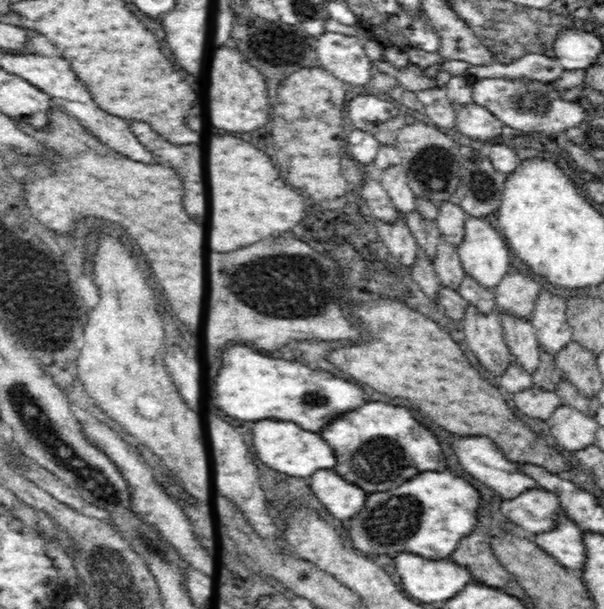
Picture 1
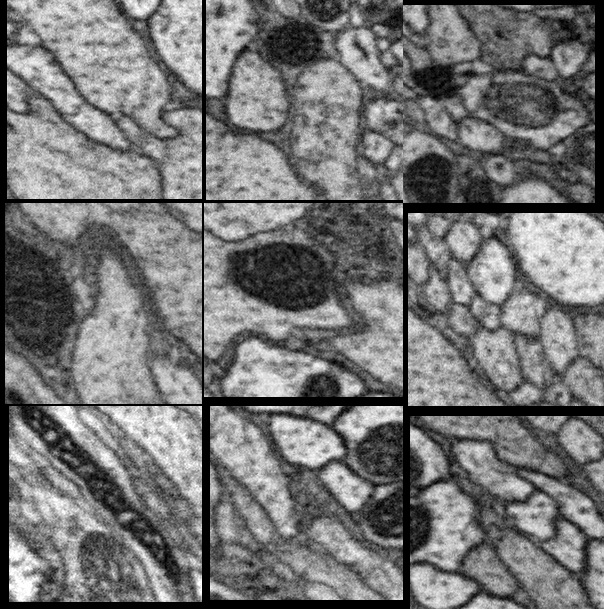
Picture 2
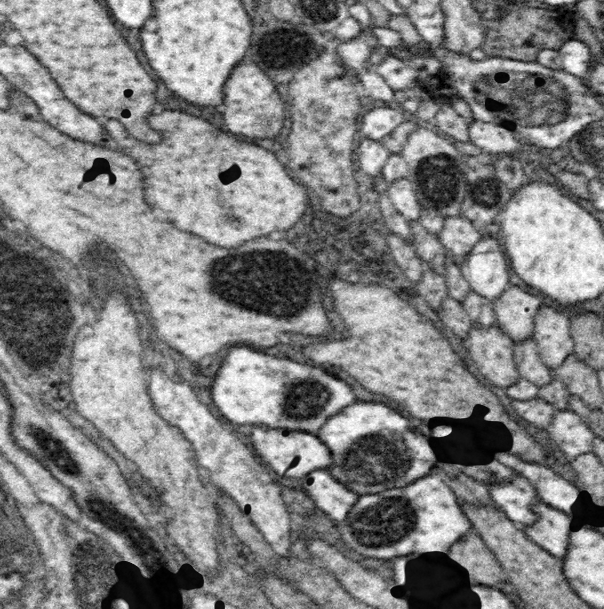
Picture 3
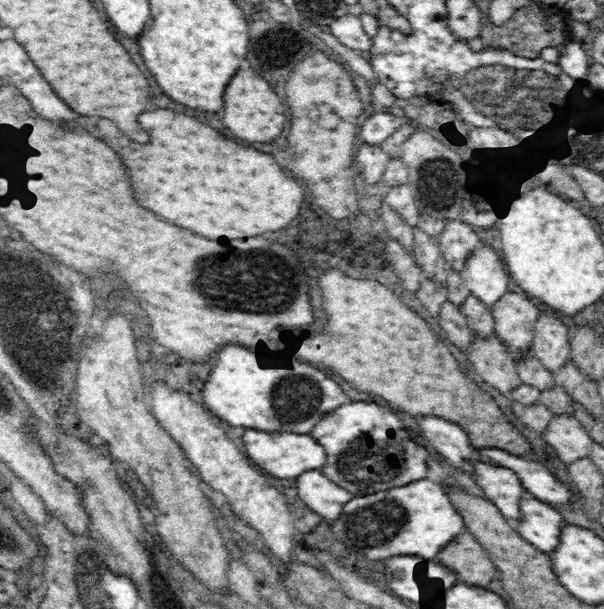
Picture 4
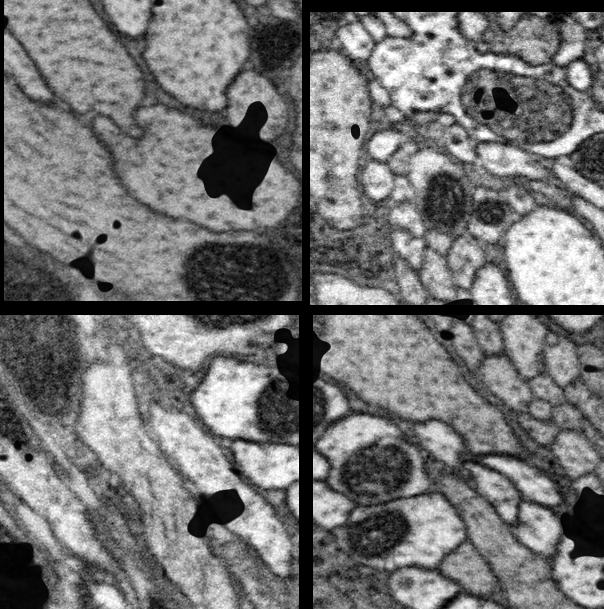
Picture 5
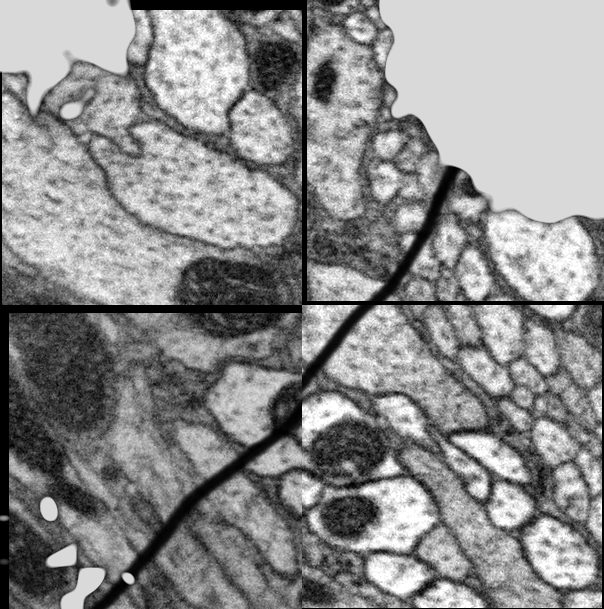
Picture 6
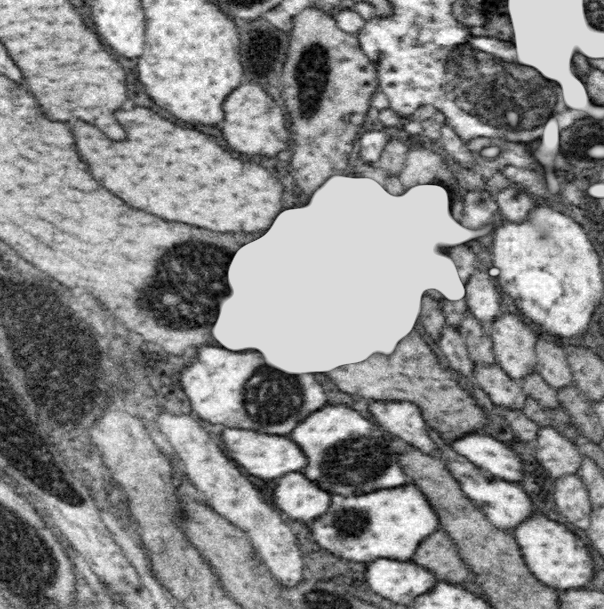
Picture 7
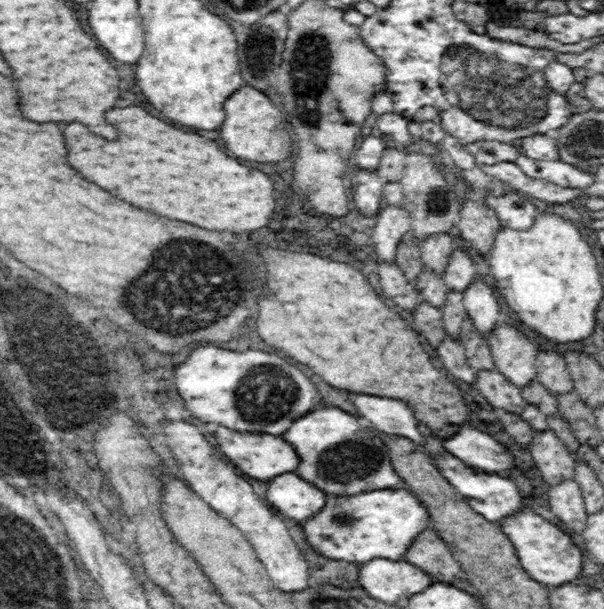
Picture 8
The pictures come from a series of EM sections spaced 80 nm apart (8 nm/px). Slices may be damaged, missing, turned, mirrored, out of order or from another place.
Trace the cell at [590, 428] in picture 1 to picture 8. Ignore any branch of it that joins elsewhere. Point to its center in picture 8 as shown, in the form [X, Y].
[555, 462]

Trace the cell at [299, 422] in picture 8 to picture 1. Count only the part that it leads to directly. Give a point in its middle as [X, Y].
[381, 447]

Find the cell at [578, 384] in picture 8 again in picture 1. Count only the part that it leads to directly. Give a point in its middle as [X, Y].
[593, 321]

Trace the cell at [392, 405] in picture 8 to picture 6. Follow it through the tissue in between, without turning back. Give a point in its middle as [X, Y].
[397, 410]

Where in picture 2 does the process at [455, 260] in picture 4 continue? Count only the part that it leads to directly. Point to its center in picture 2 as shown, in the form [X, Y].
[464, 239]

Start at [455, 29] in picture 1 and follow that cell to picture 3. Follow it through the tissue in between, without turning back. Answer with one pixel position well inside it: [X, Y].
[464, 34]

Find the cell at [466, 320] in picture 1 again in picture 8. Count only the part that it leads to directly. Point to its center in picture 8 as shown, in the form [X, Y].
[499, 393]

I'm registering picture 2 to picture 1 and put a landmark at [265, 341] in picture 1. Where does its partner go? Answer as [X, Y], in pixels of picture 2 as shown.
[282, 332]

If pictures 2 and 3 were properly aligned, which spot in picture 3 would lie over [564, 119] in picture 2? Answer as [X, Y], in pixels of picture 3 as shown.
[573, 114]

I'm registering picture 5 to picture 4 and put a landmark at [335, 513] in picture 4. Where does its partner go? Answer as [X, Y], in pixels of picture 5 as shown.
[345, 523]

